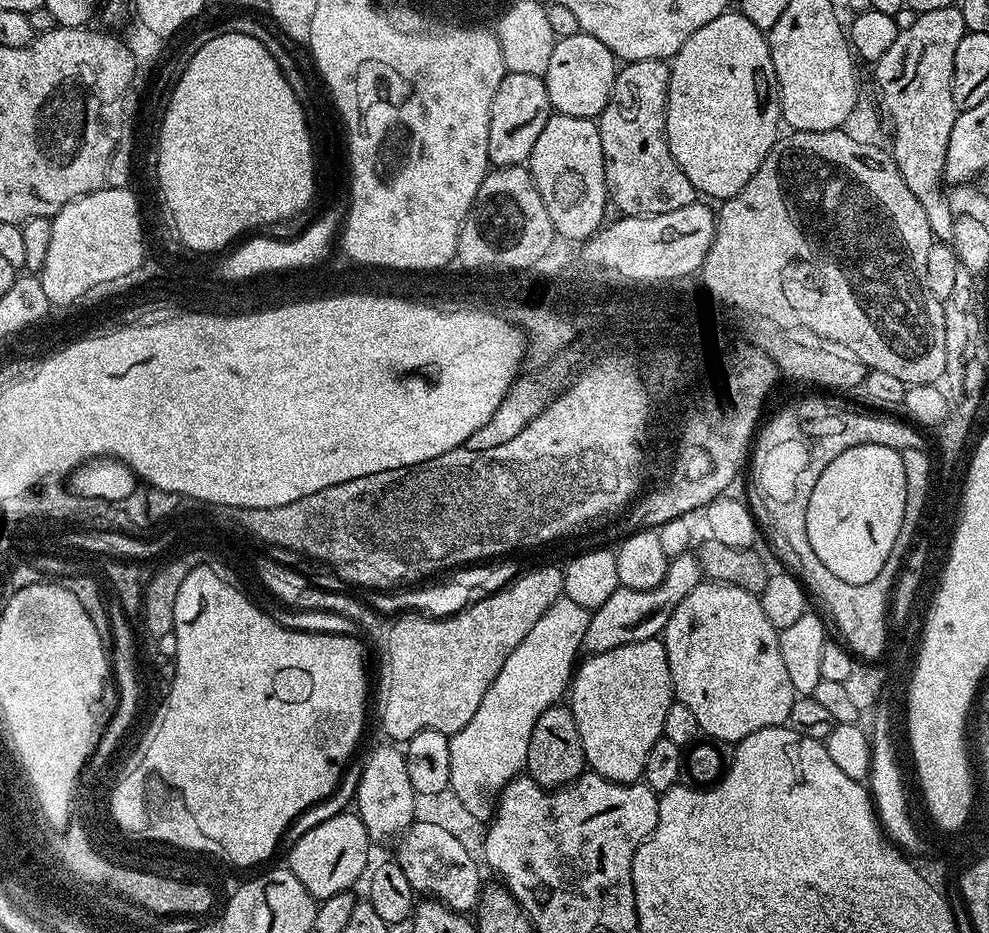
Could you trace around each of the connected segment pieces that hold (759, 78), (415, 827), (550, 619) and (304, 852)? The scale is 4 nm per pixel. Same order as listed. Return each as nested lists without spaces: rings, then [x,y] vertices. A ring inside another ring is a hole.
[[[729,10],[718,18],[714,18],[714,22],[706,22],[706,26],[702,26],[702,30],[694,30],[694,34],[690,34],[690,38],[686,38],[682,50],[678,50],[670,60],[668,109],[664,111],[664,129],[668,135],[670,154],[674,154],[674,162],[678,162],[682,174],[686,174],[686,178],[690,178],[697,193],[701,197],[713,196],[716,202],[723,202],[731,196],[736,196],[738,190],[742,190],[742,186],[746,186],[746,182],[750,182],[750,178],[754,178],[754,174],[762,166],[766,154],[770,154],[774,142],[778,139],[778,133],[781,131],[779,128],[782,128],[780,93],[774,74],[774,62],[770,58],[770,50],[768,49],[768,37],[761,28],[754,26],[754,22],[750,22],[750,18],[746,18],[739,10]]]
[[[417,819],[399,835],[394,845],[395,863],[400,864],[404,873],[410,876],[413,893],[424,898],[435,898],[452,912],[468,914],[479,905],[482,891],[481,865],[478,860],[476,865],[467,846],[446,825]]]
[[[566,598],[558,599],[538,623],[530,629],[530,634],[518,642],[518,647],[510,658],[506,658],[506,666],[498,670],[498,678],[494,678],[494,686],[486,690],[486,698],[478,705],[478,711],[474,718],[466,722],[462,730],[451,733],[450,742],[450,782],[448,787],[451,795],[456,795],[456,800],[476,820],[491,821],[494,815],[494,804],[490,799],[484,800],[484,796],[499,793],[509,782],[521,775],[526,768],[526,754],[530,746],[530,734],[542,714],[551,704],[557,703],[560,696],[569,691],[570,681],[574,675],[574,669],[578,664],[584,644],[586,626],[590,626],[592,612],[589,609],[578,606],[578,602],[570,602]]]
[[[355,811],[340,812],[337,816],[328,816],[321,824],[308,828],[296,840],[292,853],[288,856],[288,871],[306,886],[308,893],[317,901],[330,898],[339,892],[347,892],[360,880],[360,875],[367,873],[368,846],[370,839],[366,826]]]

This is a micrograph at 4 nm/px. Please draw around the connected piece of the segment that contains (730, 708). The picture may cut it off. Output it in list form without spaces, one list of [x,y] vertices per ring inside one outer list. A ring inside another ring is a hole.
[[[701,582],[678,602],[663,630],[662,639],[675,699],[690,706],[704,736],[739,742],[758,730],[787,725],[797,695],[794,686],[790,686],[790,673],[782,663],[779,631],[770,618],[766,618],[766,610],[762,610],[757,593],[729,584]]]

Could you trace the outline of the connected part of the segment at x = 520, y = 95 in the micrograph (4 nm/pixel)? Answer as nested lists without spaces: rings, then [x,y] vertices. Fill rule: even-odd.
[[[508,72],[492,99],[489,165],[497,168],[508,168],[512,164],[523,165],[530,150],[534,150],[534,142],[538,142],[538,134],[542,134],[542,126],[546,126],[551,112],[552,104],[548,101],[548,91],[541,77]]]

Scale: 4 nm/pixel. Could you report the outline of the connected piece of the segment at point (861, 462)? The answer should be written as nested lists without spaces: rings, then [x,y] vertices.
[[[867,444],[838,454],[834,462],[822,470],[818,482],[814,482],[814,494],[810,494],[810,506],[806,506],[804,517],[810,546],[814,546],[814,554],[822,558],[826,570],[844,584],[865,584],[878,578],[882,566],[886,566],[886,558],[890,558],[890,550],[894,550],[905,514],[906,466],[900,454],[890,450],[890,446]]]

